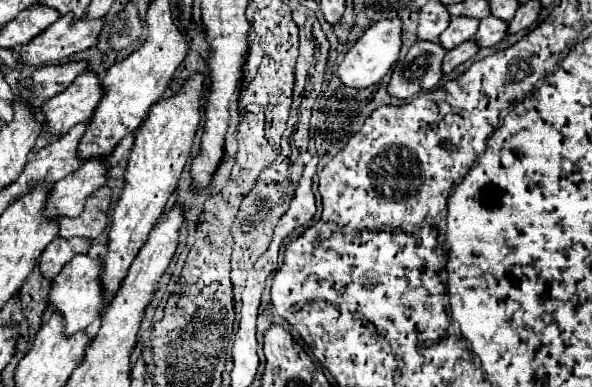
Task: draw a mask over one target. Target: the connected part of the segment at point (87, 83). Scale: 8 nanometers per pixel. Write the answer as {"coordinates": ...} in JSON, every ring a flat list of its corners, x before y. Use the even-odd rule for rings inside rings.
{"coordinates":[[83,72,61,94,49,98,39,110,45,118,49,134,63,136,75,124,87,122,103,98,103,88,93,72]]}

